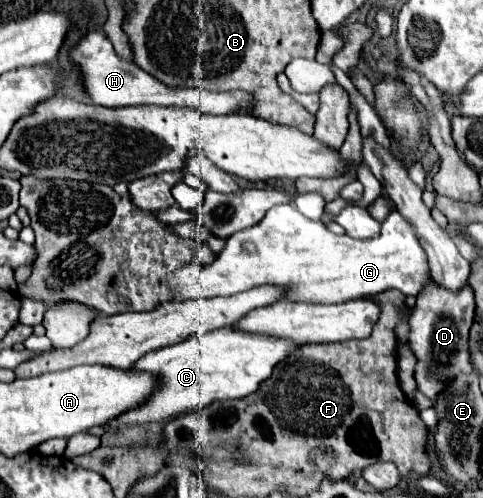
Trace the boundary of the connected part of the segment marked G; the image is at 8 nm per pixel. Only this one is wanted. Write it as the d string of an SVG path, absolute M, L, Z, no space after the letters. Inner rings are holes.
M282 204L274 206L266 218L263 218L256 226L240 230L238 234L232 234L230 240L226 240L224 250L216 256L216 260L204 268L204 266L184 266L182 270L176 270L170 274L170 288L174 290L174 300L188 300L188 298L212 298L212 296L232 296L244 290L250 290L260 284L280 284L280 286L294 286L294 294L290 294L288 302L346 302L348 298L370 298L386 290L400 290L404 296L418 296L426 284L432 282L428 256L424 248L418 242L418 236L412 228L412 224L400 216L398 212L392 212L382 230L380 236L368 238L368 240L356 240L346 234L338 236L326 230L326 226L320 220L310 220L302 216L296 210L296 204Z

